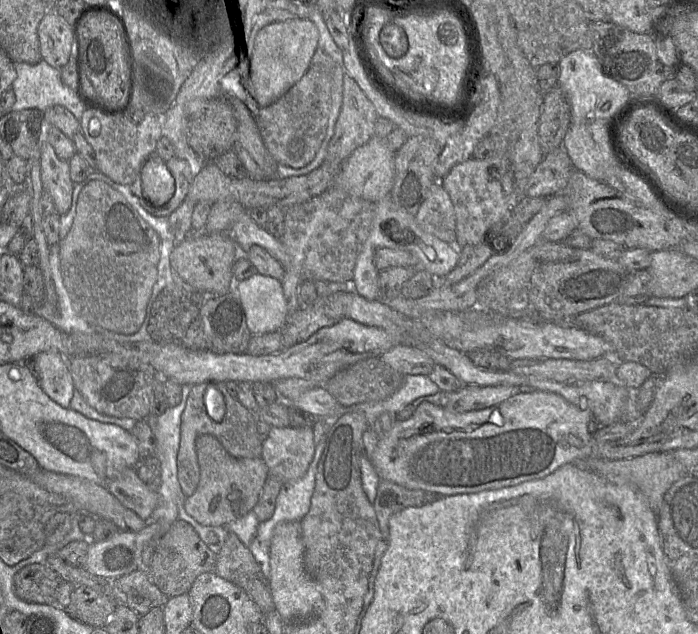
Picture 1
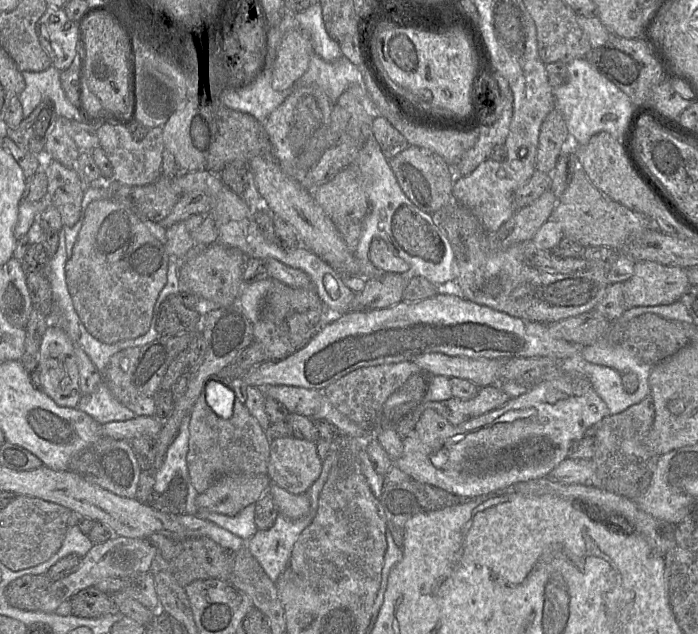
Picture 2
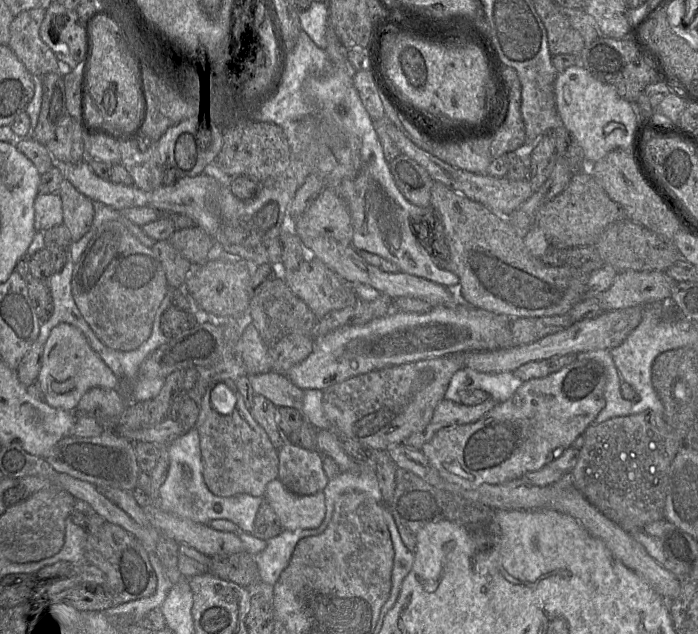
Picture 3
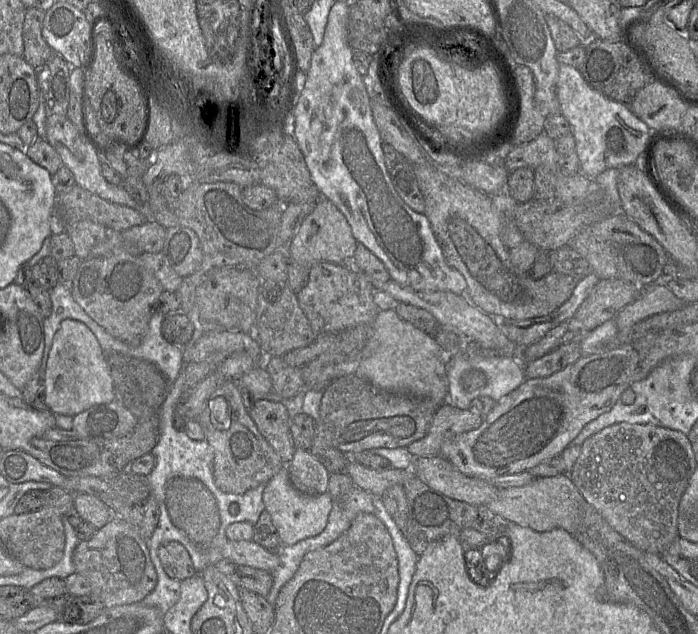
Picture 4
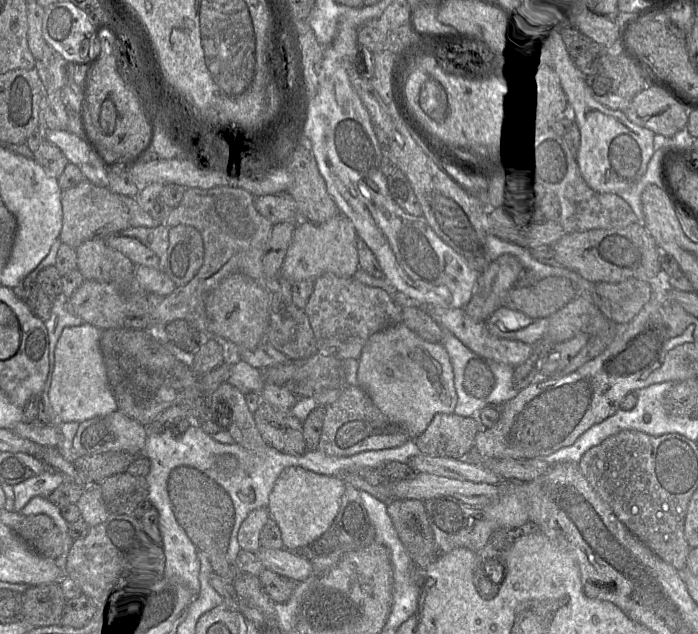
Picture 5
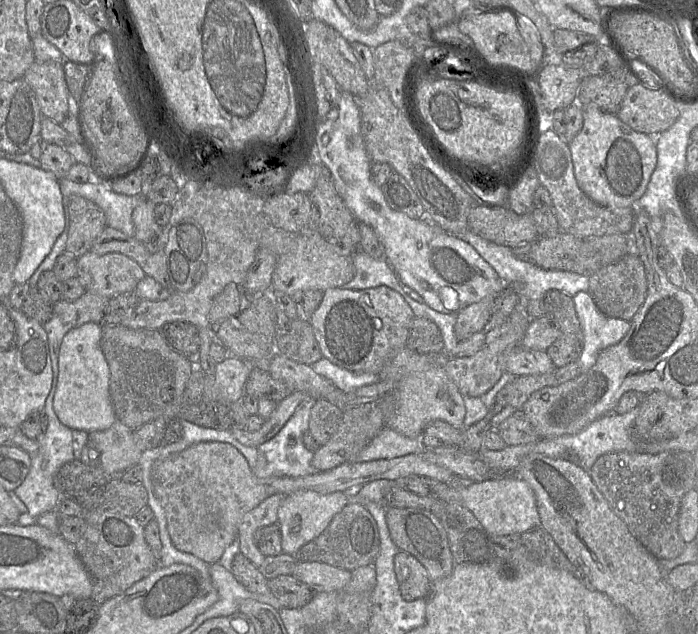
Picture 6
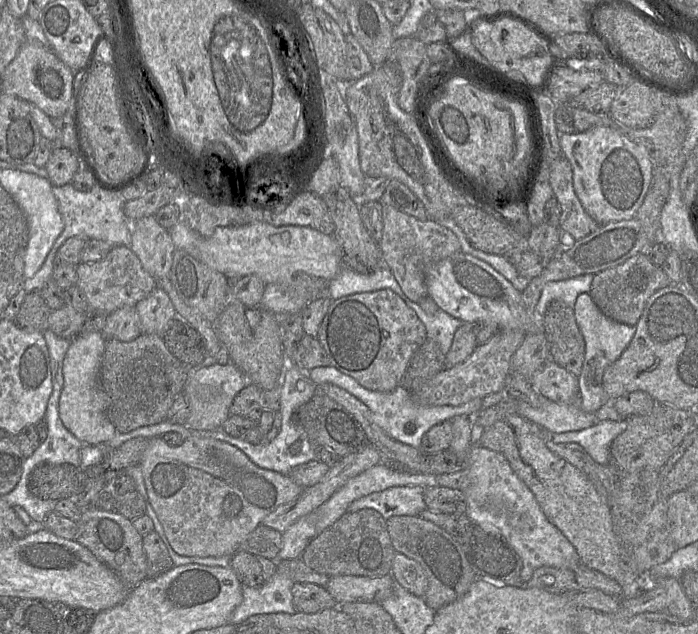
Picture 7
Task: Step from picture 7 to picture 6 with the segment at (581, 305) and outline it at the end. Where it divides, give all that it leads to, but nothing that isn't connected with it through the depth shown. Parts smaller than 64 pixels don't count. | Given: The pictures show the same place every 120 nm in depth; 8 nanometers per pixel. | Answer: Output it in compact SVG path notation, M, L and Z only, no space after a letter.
M578 292L573 302L584 337L579 357L580 373L583 373L595 365L601 351L624 338L630 329L630 321L604 315L588 292Z

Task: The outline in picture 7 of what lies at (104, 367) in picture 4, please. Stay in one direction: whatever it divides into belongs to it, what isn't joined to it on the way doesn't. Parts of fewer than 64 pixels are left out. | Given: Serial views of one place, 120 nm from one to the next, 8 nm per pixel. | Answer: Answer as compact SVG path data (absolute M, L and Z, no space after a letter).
M102 332L78 334L71 338L63 361L64 385L58 404L59 417L66 429L86 445L106 445L117 433L106 414L108 397L99 385L105 341Z

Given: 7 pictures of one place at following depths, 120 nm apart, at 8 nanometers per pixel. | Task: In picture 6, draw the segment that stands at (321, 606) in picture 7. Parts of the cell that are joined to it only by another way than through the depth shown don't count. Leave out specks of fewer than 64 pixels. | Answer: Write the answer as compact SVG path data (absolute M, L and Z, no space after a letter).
M280 575L267 581L268 588L284 608L301 608L308 604L314 591L292 575Z

